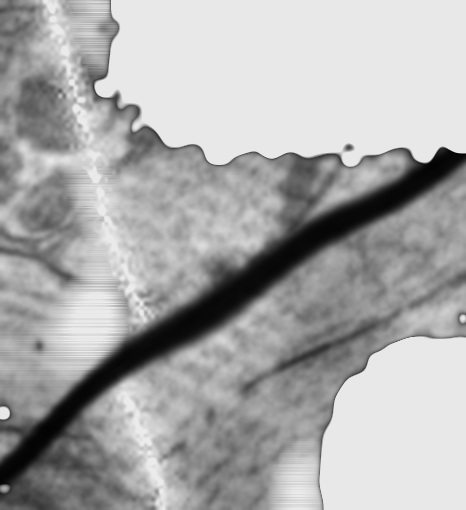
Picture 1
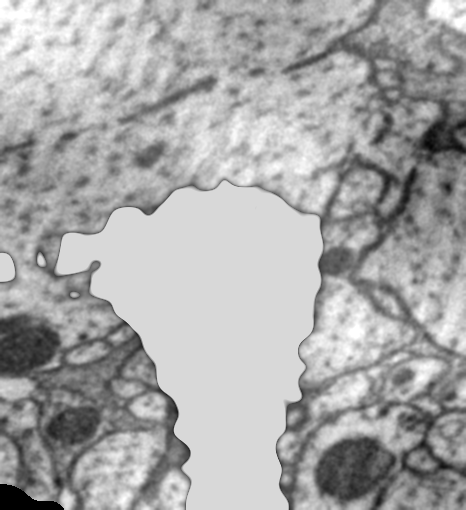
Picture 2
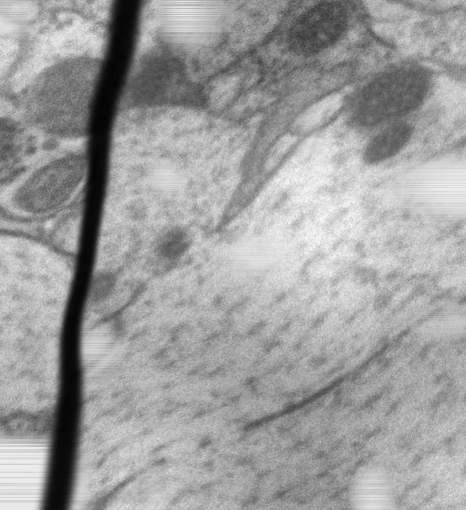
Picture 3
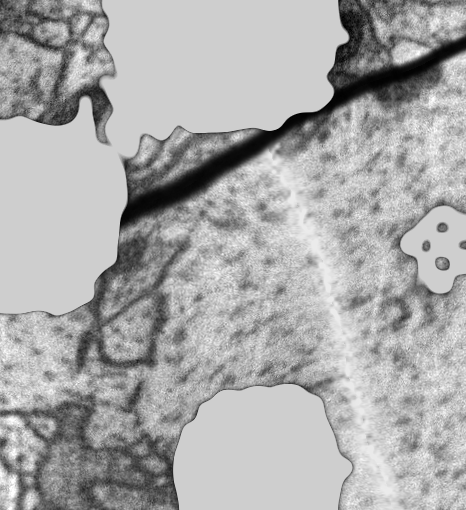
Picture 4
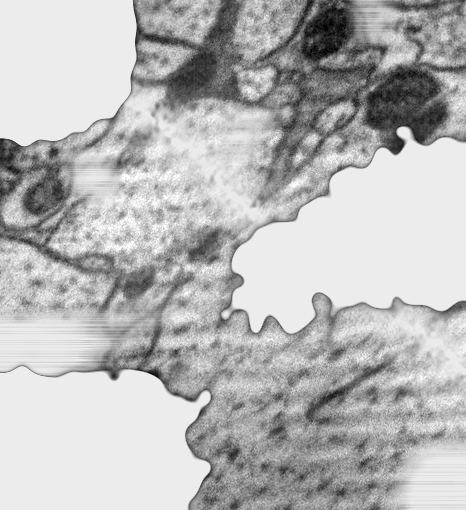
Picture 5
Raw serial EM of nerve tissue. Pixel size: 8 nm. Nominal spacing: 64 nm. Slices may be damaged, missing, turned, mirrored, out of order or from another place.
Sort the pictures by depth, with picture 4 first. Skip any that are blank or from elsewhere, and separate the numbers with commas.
4, 2, 5, 1, 3

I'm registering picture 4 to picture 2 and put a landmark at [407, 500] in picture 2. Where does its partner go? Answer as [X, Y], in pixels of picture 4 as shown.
[10, 101]

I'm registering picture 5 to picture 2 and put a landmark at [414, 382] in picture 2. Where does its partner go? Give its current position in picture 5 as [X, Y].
[36, 197]

